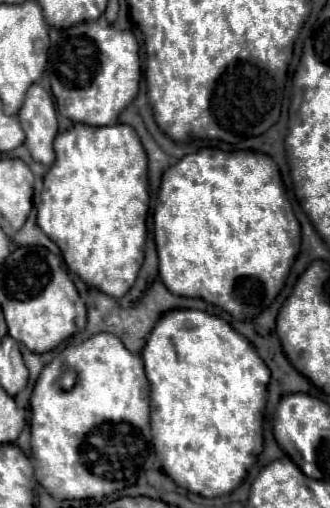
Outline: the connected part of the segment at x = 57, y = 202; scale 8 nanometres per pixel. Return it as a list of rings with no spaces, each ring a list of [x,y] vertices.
[[[73,125],[55,139],[57,159],[45,175],[37,223],[51,241],[63,251],[63,259],[71,273],[77,273],[85,283],[97,287],[109,297],[123,297],[135,283],[145,257],[145,219],[149,209],[147,193],[147,153],[131,125],[85,127]]]

